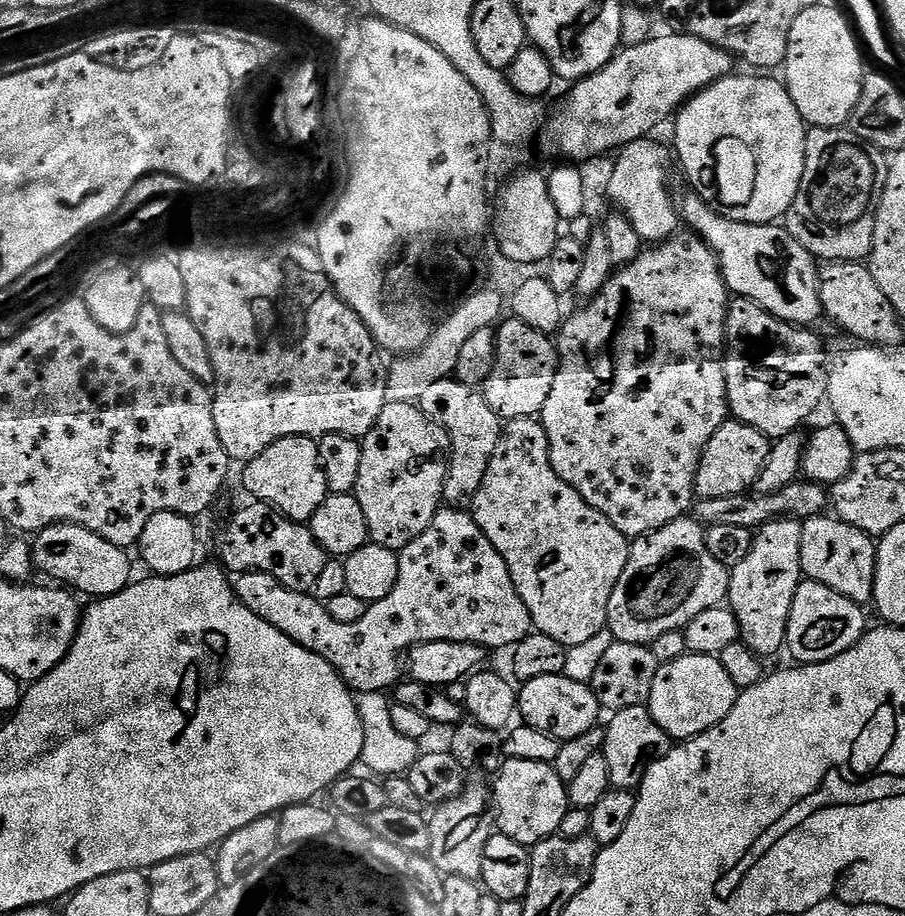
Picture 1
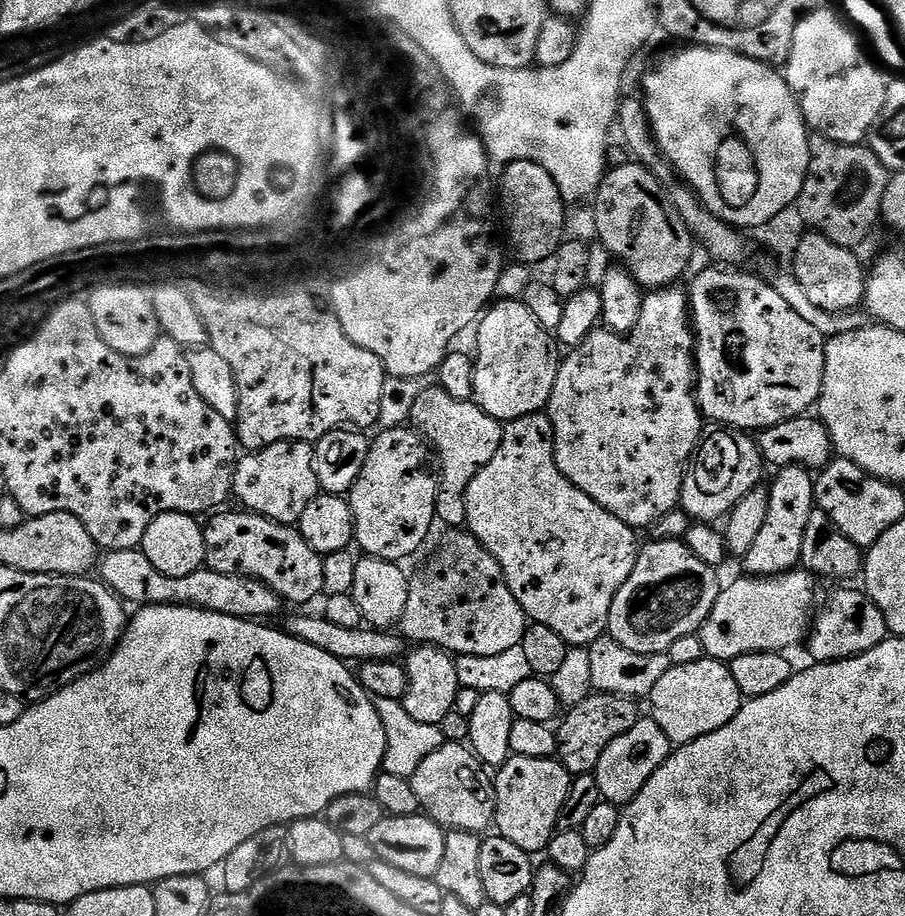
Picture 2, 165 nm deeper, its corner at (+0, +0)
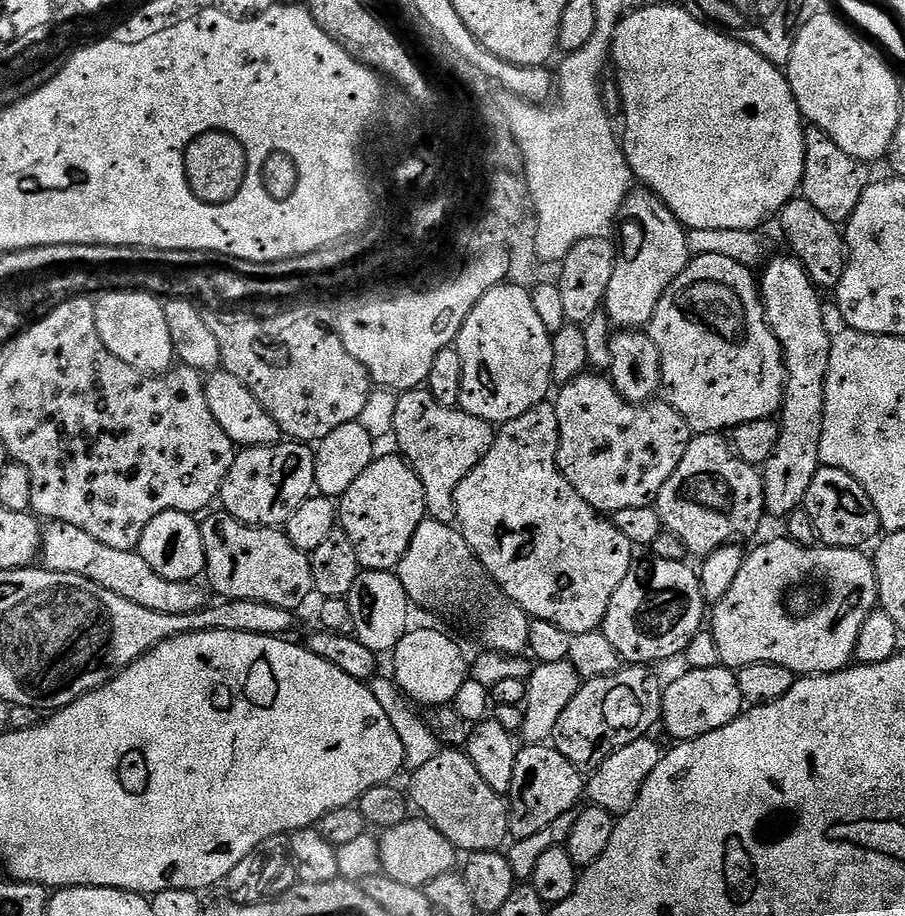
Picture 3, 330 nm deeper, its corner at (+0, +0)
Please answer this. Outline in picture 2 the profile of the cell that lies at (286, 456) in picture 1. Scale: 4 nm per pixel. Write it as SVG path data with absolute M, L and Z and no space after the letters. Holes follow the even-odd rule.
M283 440L258 452L241 455L232 475L235 499L240 499L247 511L265 516L275 524L299 525L302 510L322 492L314 470L312 449L313 445L303 440Z

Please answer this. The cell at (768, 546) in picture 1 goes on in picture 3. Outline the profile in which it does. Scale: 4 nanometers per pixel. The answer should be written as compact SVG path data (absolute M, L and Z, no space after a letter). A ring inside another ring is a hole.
M785 254L773 264L767 264L763 265L764 273L759 273L758 287L764 302L764 319L784 349L786 379L784 403L778 413L780 437L770 458L762 466L764 507L769 517L787 518L803 505L806 490L810 490L814 474L822 467L820 443L824 421L824 379L830 366L832 336L824 325L821 293L799 260Z

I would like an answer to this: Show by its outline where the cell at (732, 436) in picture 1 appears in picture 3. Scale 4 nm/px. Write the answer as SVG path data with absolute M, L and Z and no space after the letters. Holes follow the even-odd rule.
M714 432L696 434L686 446L686 454L682 454L678 470L670 474L670 482L666 482L666 486L662 486L657 494L654 507L665 529L684 544L687 555L703 558L723 544L731 544L740 538L736 536L752 536L759 530L760 523L766 520L764 478L753 465L736 455L731 443L723 435Z

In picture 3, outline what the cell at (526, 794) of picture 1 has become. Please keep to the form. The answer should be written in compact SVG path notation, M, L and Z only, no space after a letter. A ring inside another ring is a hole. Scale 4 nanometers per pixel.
M529 744L516 753L514 778L506 793L508 830L516 840L530 838L554 818L573 811L586 792L585 777L554 746ZM577 803L577 804L576 804ZM576 804L576 805L575 805Z

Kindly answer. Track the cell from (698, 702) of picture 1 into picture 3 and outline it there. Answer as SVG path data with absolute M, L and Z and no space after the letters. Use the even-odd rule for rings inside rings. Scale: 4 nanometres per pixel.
M721 666L710 670L684 670L669 688L667 685L663 689L662 728L673 736L673 741L693 740L702 734L722 730L722 726L737 720L745 708L742 690L733 669Z

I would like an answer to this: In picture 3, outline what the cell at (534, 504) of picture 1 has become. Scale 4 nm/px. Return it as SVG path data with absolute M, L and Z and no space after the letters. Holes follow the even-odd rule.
M545 402L539 404L537 408L526 410L526 414L522 414L522 418L514 418L508 424L499 425L496 437L486 454L486 458L482 458L482 462L478 462L478 466L474 466L474 470L470 470L468 477L458 486L456 491L456 524L496 587L516 603L527 617L533 620L554 622L554 626L562 626L562 630L576 636L597 631L603 625L606 610L610 606L610 598L614 598L614 590L618 590L618 586L622 586L622 578L626 578L626 574L632 569L634 545L630 542L630 538L625 538L622 535L618 530L618 526L612 524L607 515L591 508L576 493L574 486L570 486L567 478L560 473L560 468L556 465L559 445L560 431L558 430L558 414L556 413L555 403Z

